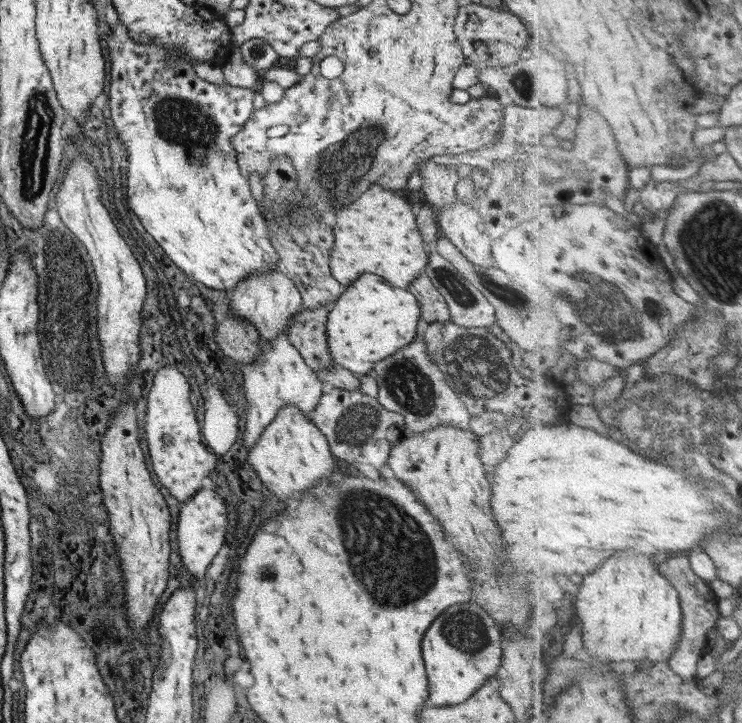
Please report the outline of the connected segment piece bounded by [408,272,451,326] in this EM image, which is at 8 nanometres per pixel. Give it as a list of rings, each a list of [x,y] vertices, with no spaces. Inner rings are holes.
[[[424,272],[410,282],[408,290],[420,302],[423,326],[433,322],[446,322],[450,320],[451,316],[449,315],[445,298]]]

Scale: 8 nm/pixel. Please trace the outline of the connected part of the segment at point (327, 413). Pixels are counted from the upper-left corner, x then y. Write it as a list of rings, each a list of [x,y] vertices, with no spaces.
[[[328,388],[324,389],[319,397],[320,400],[312,414],[312,422],[327,438],[331,453],[337,459],[345,460],[354,466],[356,466],[356,462],[360,462],[360,464],[366,465],[366,468],[374,466],[380,472],[382,465],[387,462],[390,449],[396,446],[400,442],[401,436],[407,432],[404,418],[400,414],[384,408],[377,398],[362,393],[360,389]]]

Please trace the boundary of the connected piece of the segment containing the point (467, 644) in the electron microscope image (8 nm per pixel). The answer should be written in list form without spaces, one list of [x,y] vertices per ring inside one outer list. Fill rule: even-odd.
[[[476,602],[454,604],[447,608],[426,630],[422,656],[428,676],[430,700],[436,706],[450,706],[468,700],[488,676],[494,676],[503,654],[502,629],[492,622],[490,613]]]

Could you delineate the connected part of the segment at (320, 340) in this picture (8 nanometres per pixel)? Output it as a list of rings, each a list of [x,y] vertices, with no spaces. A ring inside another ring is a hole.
[[[320,305],[315,309],[307,309],[303,306],[289,322],[287,328],[287,337],[290,344],[298,349],[302,355],[304,362],[317,374],[320,369],[327,369],[335,363],[329,353],[327,334],[326,334],[326,321],[330,310],[326,305]]]

